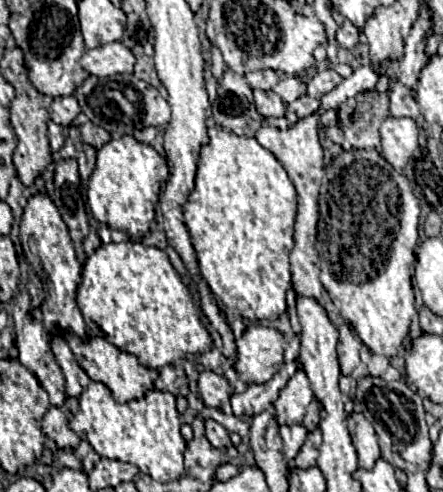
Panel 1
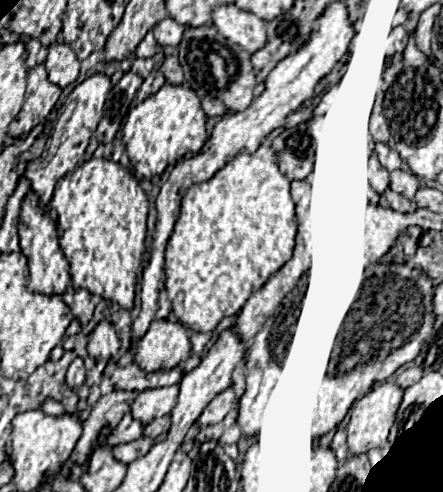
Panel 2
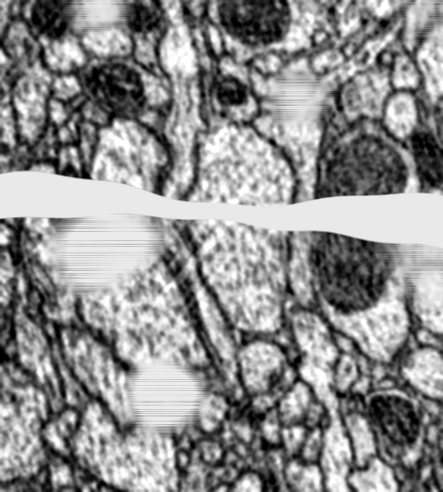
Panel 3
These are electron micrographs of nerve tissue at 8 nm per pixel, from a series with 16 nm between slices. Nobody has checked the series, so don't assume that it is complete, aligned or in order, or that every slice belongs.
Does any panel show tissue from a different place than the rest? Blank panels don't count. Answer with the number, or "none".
none

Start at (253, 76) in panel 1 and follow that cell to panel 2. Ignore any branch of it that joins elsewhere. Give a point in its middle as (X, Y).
(388, 158)

